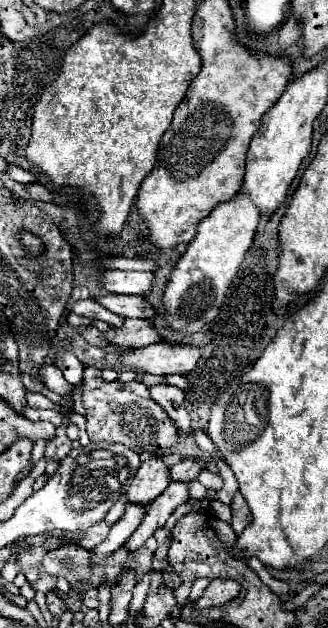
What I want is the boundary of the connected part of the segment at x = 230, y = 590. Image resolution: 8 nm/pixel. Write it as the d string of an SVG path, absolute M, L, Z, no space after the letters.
M212 580L204 594L196 600L196 608L208 608L208 606L222 606L224 602L230 602L236 598L240 586L230 580Z

